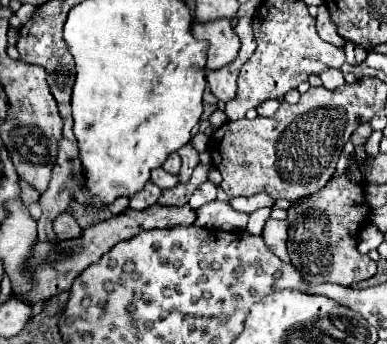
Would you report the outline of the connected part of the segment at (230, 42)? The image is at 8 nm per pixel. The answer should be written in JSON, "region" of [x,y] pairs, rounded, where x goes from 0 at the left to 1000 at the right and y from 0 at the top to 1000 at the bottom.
{"region":[[[563,55],[543,67],[501,67],[501,108],[543,119],[537,142],[537,201],[574,201],[579,189],[599,183],[615,166],[615,148],[625,137],[605,78],[589,55]]]}

